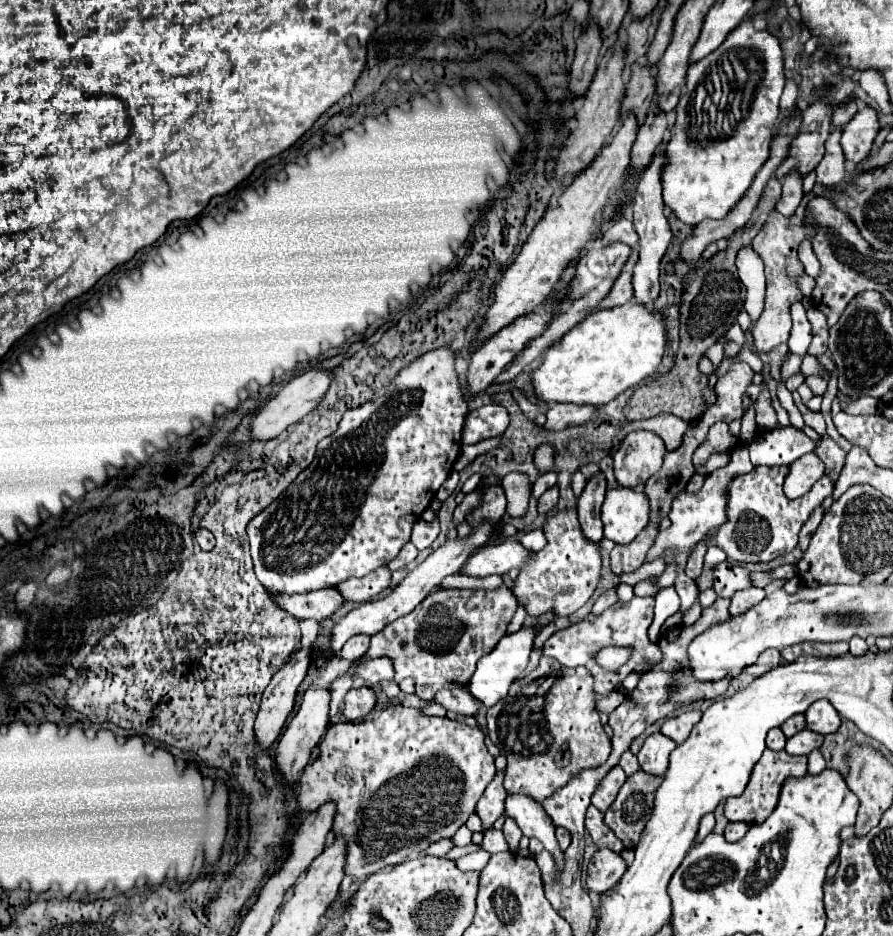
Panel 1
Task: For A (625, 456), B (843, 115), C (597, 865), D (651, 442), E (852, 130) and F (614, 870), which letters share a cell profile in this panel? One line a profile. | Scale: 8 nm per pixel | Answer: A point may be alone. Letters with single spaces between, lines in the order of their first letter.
A D
B
C F
E

